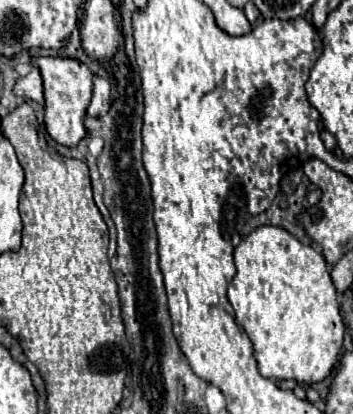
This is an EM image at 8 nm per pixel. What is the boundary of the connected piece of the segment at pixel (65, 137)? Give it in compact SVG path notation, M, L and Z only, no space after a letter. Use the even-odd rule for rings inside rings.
M34 58L34 66L40 68L42 80L44 80L46 132L58 144L64 144L68 148L78 146L78 142L82 138L86 138L84 116L86 116L86 108L88 108L90 98L92 98L94 74L88 70L86 64L82 64L78 60L70 60L70 58Z

